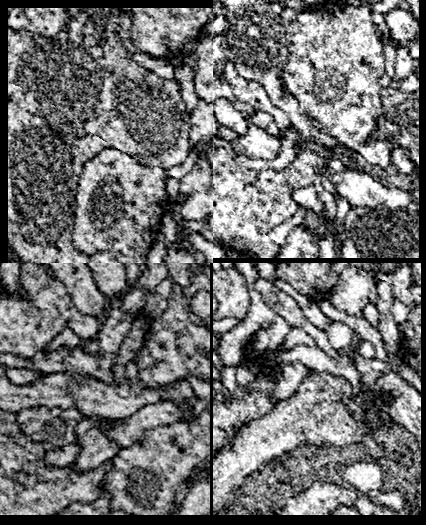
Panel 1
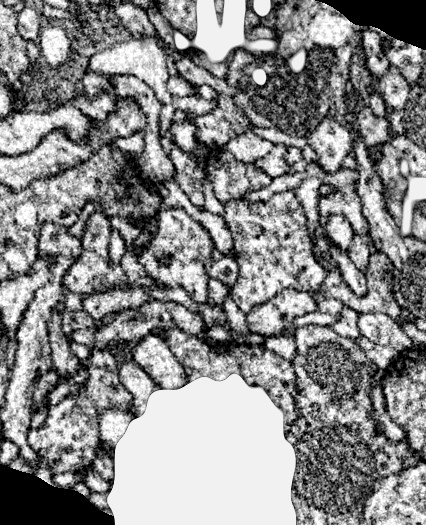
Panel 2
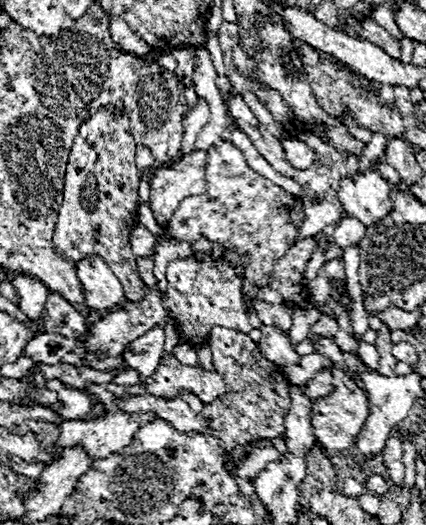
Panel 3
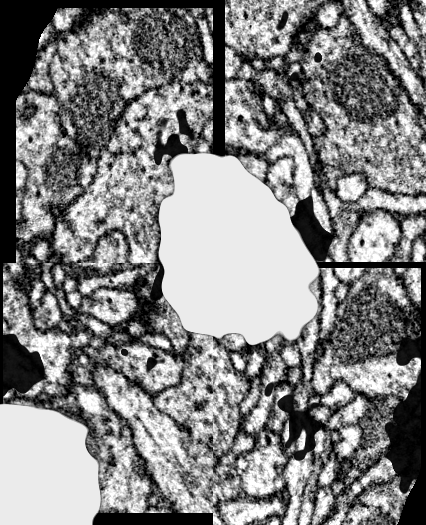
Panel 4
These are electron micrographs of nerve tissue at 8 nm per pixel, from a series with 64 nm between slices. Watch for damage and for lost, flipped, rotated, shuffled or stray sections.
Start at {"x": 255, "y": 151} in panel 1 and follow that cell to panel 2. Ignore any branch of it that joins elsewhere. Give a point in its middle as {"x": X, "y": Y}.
{"x": 340, "y": 232}

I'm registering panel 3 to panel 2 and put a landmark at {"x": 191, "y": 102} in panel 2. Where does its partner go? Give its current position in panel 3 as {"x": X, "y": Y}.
{"x": 355, "y": 342}

